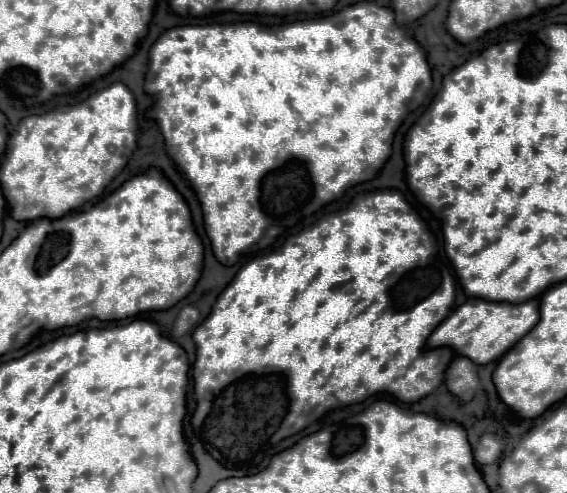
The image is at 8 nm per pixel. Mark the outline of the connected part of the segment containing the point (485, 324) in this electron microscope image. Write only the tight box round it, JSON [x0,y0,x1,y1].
[427,299,539,365]

